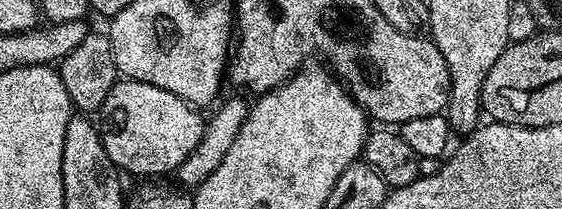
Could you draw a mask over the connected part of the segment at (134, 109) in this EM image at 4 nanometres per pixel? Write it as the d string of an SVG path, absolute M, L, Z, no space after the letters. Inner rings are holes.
M116 79L113 90L105 98L97 113L97 129L103 146L112 163L120 173L128 172L131 176L147 176L143 178L163 178L166 172L174 173L189 158L189 154L201 142L201 134L205 123L204 117L199 117L194 107L177 94L169 90L161 90L149 82Z

